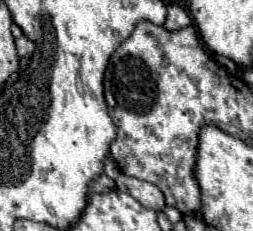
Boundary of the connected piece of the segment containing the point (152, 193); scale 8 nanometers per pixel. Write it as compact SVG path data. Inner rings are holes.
M121 173L115 183L117 183L119 191L133 195L145 207L151 207L155 211L161 211L165 207L165 197L161 195L161 189L149 181L141 181L141 179L135 179L135 177Z

